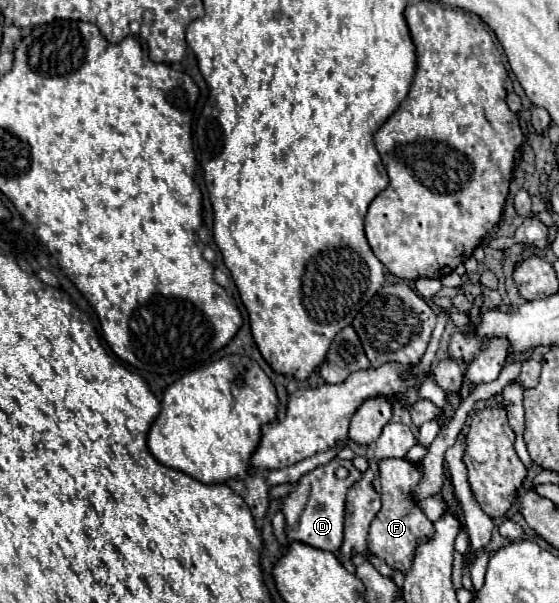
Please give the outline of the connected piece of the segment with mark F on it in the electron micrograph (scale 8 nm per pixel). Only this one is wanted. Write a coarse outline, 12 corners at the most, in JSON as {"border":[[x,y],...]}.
{"border":[[381,459],[383,507],[369,553],[407,573],[431,521],[413,499],[421,467]]}

